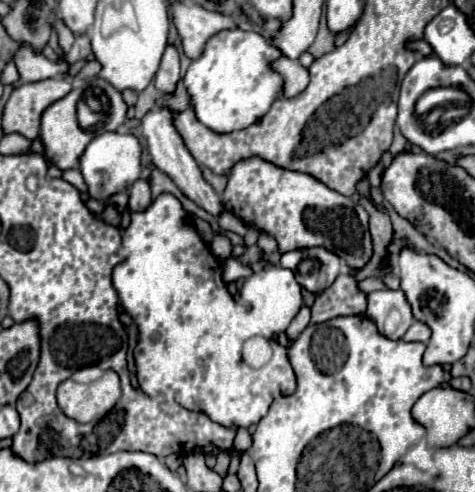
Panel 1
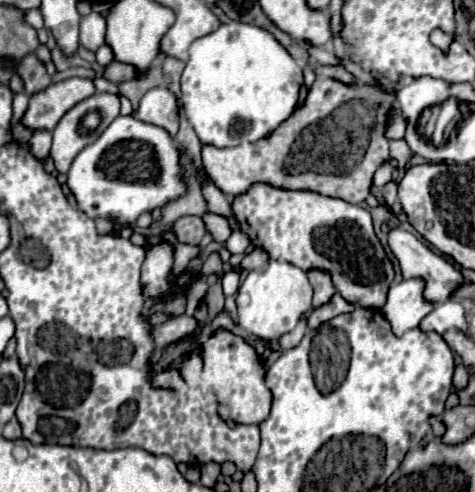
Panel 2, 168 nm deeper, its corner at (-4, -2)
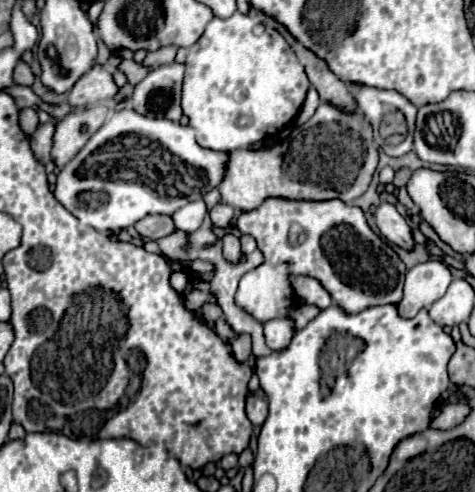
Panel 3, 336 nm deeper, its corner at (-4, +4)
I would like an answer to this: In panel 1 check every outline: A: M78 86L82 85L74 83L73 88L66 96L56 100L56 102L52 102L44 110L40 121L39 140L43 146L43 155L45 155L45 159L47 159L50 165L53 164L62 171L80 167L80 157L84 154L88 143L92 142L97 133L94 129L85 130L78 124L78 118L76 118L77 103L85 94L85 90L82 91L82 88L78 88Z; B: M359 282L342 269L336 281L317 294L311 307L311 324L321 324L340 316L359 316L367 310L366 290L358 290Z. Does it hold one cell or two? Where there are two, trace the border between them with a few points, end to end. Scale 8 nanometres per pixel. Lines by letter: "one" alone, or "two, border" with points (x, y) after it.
A: one
B: one

